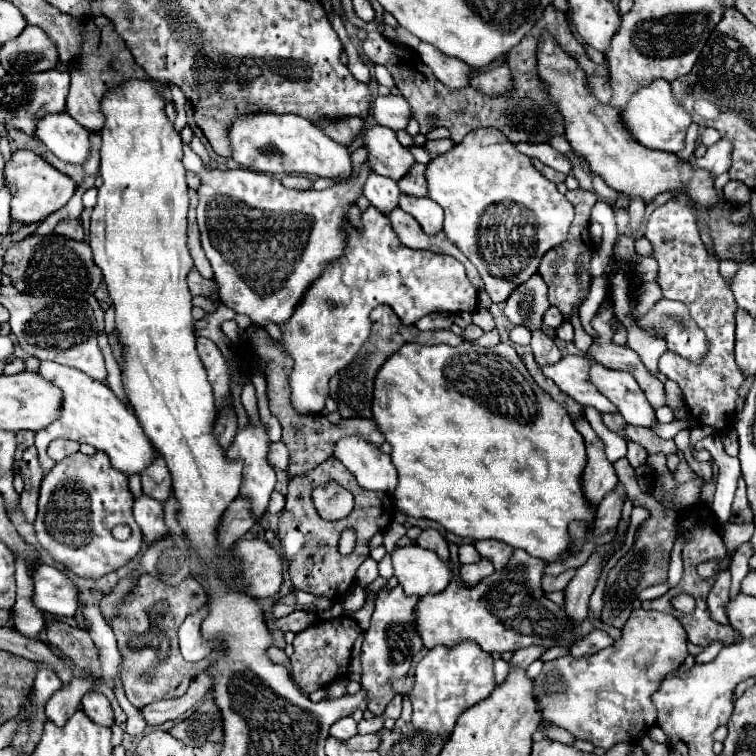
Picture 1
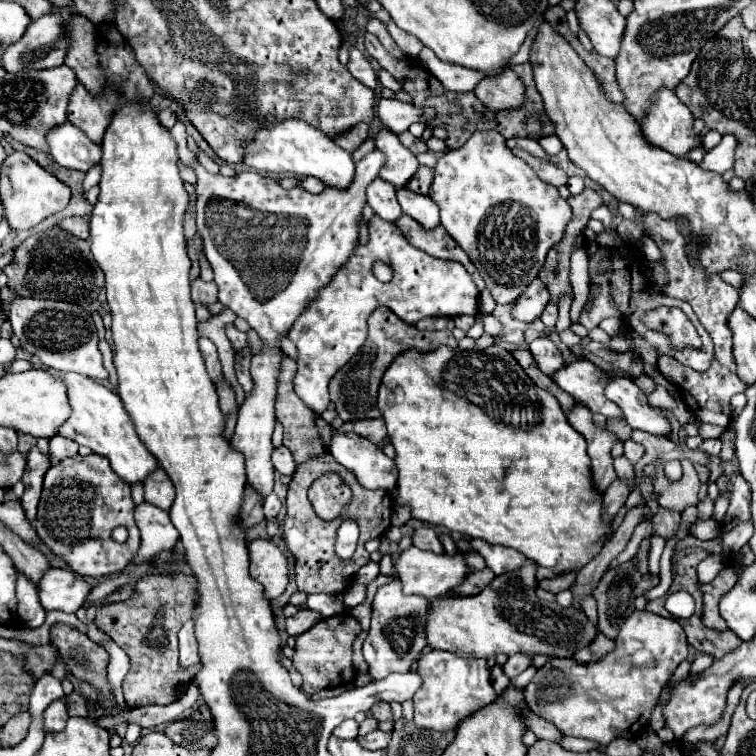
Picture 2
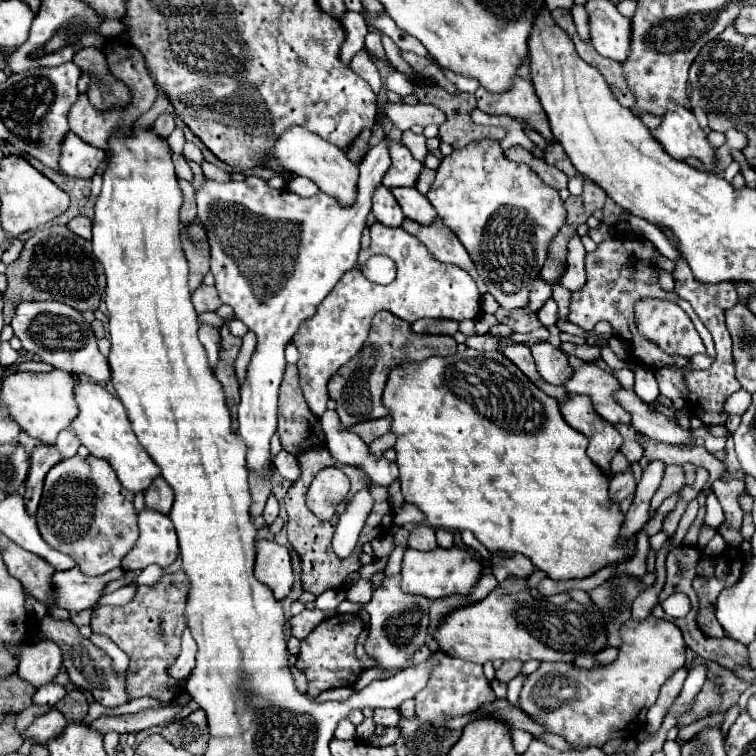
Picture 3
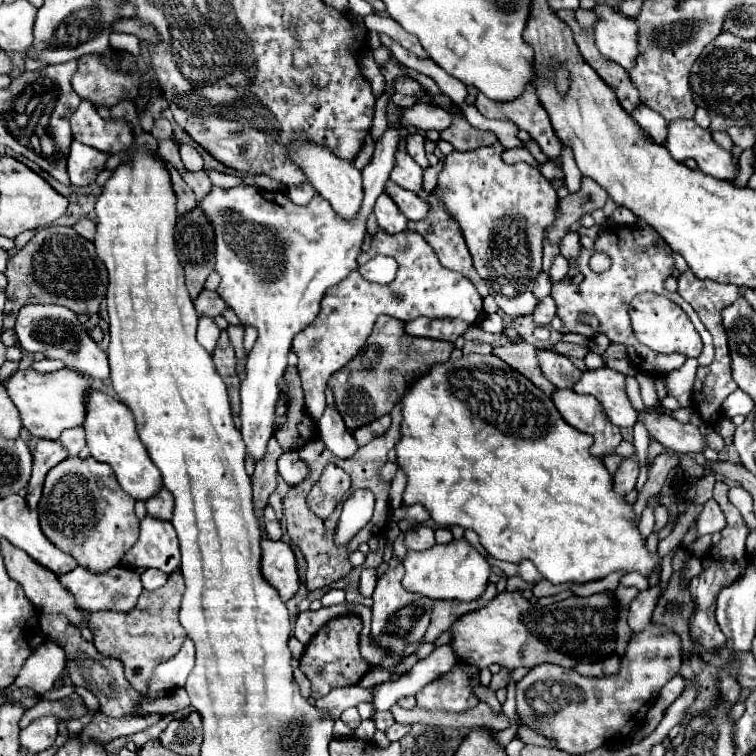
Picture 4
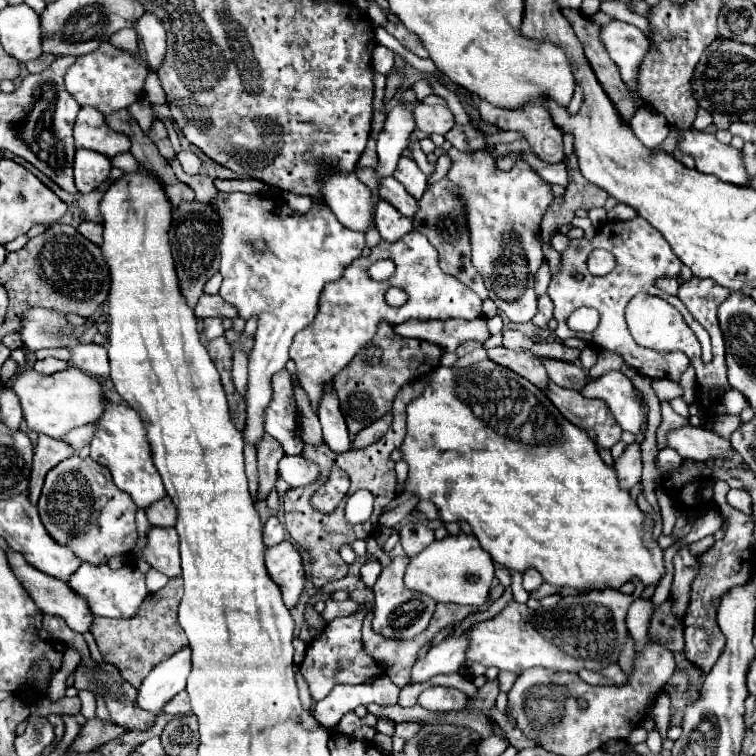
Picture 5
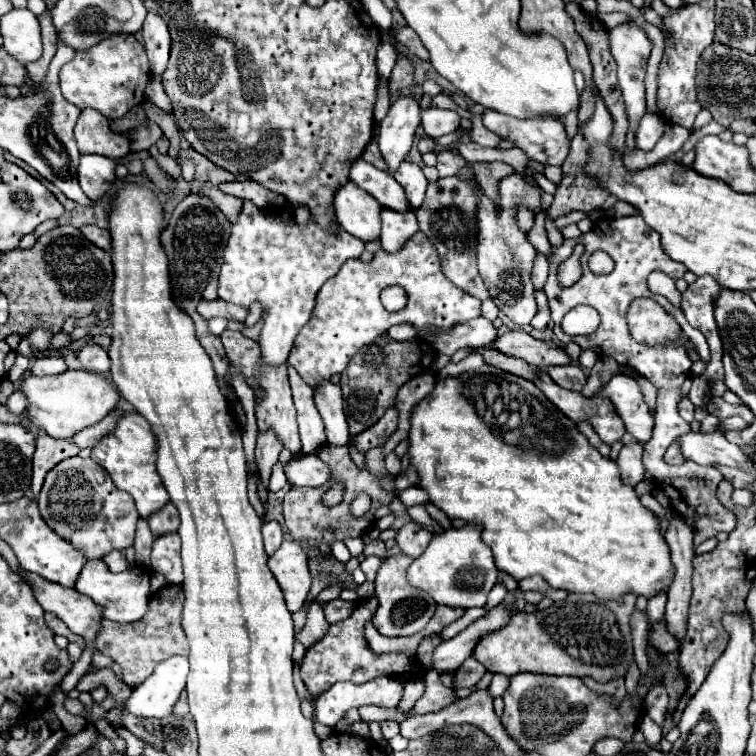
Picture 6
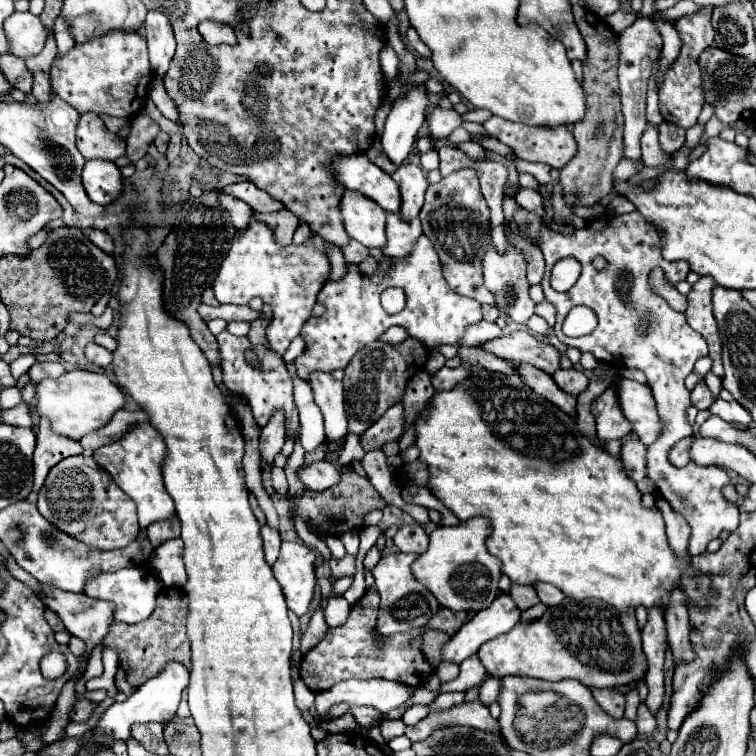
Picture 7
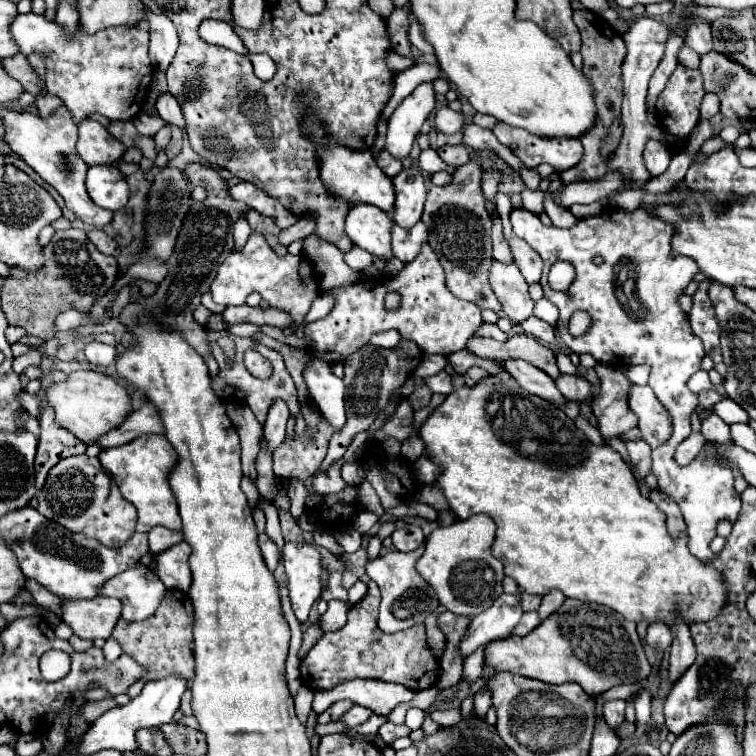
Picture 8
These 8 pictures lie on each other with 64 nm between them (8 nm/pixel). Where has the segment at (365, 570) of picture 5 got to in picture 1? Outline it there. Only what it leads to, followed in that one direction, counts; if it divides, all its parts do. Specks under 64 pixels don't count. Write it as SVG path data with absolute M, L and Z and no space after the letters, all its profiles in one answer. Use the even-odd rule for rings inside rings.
M352 586L350 588L350 592L344 596L344 600L342 600L342 604L344 604L344 610L346 610L346 614L350 614L350 612L354 612L354 610L358 610L358 608L362 608L362 604L366 602L366 592L364 592L364 588L362 586Z

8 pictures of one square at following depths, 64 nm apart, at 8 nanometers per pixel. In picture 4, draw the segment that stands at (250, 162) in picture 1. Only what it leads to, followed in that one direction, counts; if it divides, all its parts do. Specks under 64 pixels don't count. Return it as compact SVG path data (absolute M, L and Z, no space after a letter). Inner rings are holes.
M294 140L290 144L290 154L296 160L298 166L302 166L308 182L316 188L316 192L330 202L334 212L342 216L344 220L354 220L360 212L362 198L364 198L364 188L362 188L362 174L356 170L350 162L342 162L336 154L326 150L324 146L318 146L314 142L306 140Z

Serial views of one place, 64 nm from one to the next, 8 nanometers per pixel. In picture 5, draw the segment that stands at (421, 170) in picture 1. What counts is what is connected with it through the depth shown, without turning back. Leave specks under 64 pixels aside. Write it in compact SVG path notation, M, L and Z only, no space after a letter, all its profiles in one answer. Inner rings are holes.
M448 154L438 156L438 162L436 162L436 174L428 178L428 184L434 184L434 182L438 182L438 180L446 178L446 174L448 174L450 166L452 166L452 160L450 160L450 156L448 156Z

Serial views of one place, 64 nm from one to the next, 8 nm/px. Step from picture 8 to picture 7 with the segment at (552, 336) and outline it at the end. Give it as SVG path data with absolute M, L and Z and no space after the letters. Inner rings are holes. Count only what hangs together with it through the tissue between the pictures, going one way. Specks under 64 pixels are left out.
M532 316L532 318L526 322L526 326L528 326L534 334L540 334L540 336L546 336L548 330L550 330L550 326L546 324L546 320L540 318L540 316Z

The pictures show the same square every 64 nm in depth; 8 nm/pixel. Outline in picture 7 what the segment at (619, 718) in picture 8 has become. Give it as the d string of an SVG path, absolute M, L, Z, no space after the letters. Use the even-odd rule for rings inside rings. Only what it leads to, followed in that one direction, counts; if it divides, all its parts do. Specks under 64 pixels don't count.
M606 688L606 690L592 690L592 694L608 716L616 720L624 716L624 696L620 692L616 692L614 688Z

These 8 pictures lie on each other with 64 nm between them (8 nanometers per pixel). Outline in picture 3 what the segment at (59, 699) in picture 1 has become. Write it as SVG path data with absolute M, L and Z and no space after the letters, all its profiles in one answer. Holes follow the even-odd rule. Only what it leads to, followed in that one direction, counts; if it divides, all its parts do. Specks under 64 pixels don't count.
M52 708L48 714L38 716L38 718L28 726L28 730L24 732L24 738L32 740L34 744L46 746L48 740L56 738L56 736L64 730L66 724L68 724L68 722L64 720L64 716L62 716L56 708Z

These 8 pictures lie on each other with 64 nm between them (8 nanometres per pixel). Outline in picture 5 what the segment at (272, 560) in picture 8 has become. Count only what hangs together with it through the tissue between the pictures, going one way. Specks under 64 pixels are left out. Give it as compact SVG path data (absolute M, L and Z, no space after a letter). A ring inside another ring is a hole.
M276 516L268 518L268 522L264 524L264 546L276 546L282 540L284 540L284 526Z

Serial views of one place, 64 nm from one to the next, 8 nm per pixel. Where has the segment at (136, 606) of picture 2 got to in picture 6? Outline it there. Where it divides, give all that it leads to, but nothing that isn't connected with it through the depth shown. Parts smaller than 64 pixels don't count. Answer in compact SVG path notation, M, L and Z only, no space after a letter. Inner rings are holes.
M166 586L160 592L156 592L156 596L150 600L150 610L146 618L132 624L118 624L110 620L102 622L102 634L98 634L96 638L96 646L104 656L110 656L122 668L128 686L140 686L166 658L188 654L188 640L182 630L182 604L182 588Z

